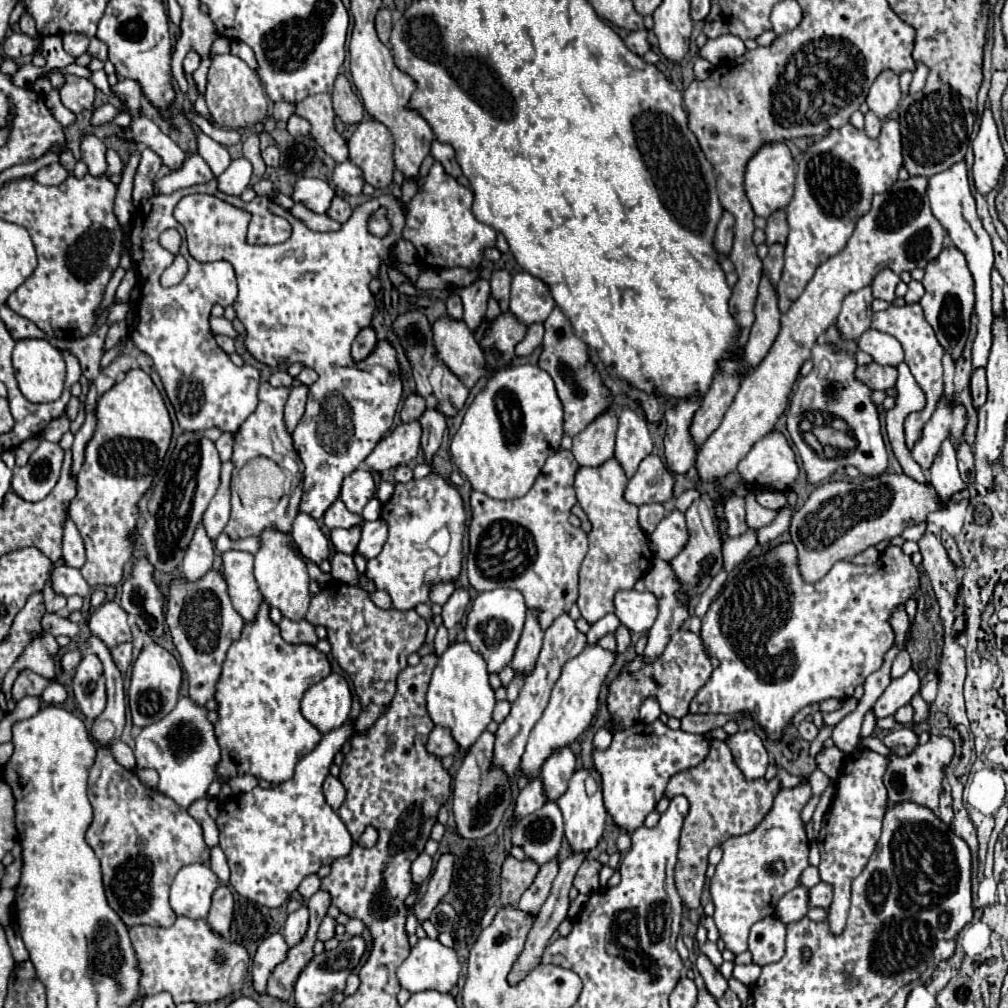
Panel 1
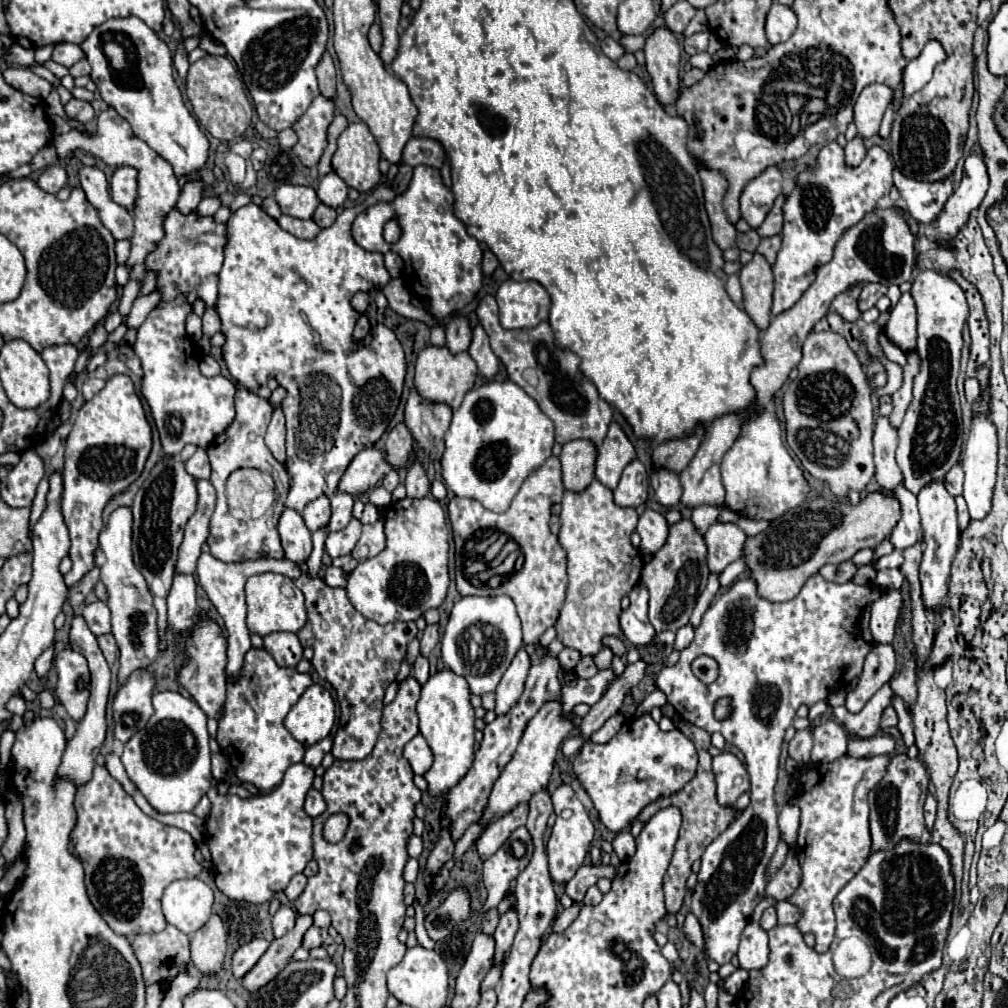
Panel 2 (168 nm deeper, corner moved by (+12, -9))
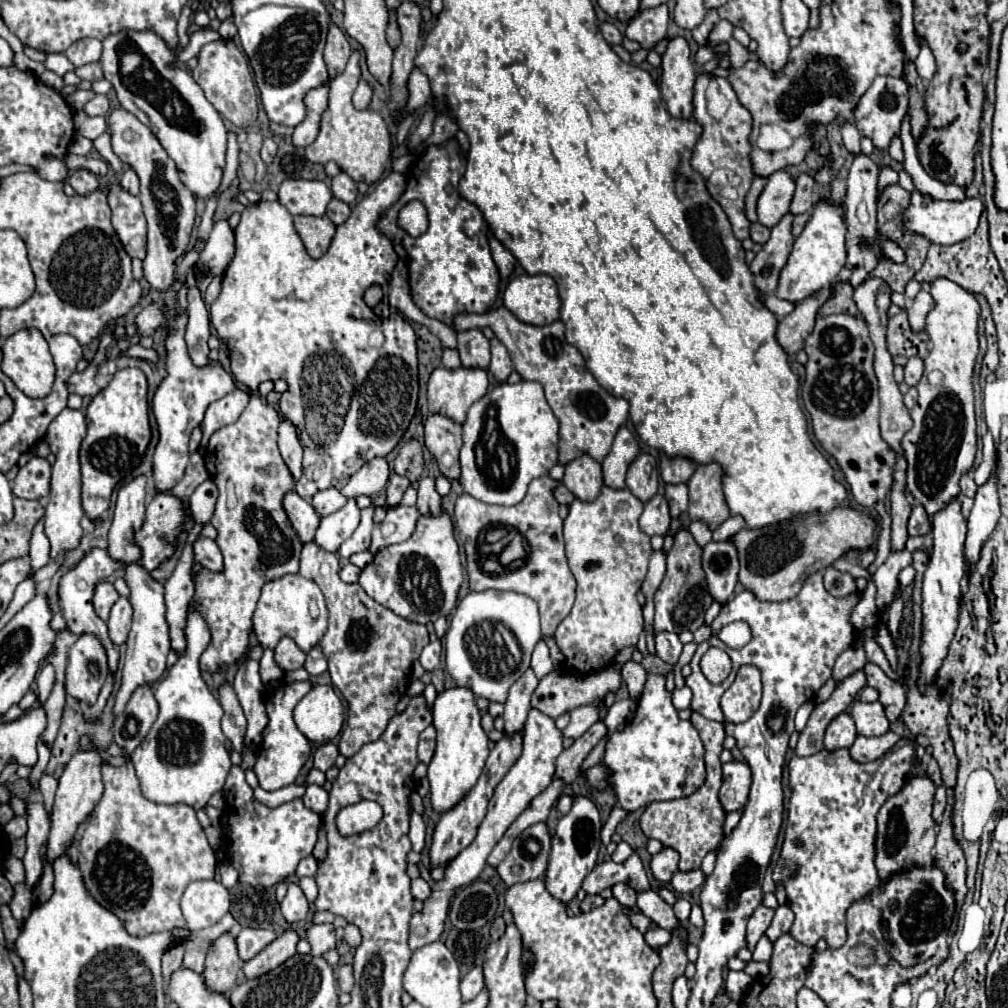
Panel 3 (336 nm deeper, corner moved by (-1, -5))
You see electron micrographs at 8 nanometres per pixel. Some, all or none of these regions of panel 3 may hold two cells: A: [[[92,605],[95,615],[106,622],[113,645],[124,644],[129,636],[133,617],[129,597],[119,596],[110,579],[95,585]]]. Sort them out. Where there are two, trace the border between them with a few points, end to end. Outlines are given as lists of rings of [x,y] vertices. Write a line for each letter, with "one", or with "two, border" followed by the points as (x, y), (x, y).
A: two, border (119, 596), (109, 609), (107, 621)

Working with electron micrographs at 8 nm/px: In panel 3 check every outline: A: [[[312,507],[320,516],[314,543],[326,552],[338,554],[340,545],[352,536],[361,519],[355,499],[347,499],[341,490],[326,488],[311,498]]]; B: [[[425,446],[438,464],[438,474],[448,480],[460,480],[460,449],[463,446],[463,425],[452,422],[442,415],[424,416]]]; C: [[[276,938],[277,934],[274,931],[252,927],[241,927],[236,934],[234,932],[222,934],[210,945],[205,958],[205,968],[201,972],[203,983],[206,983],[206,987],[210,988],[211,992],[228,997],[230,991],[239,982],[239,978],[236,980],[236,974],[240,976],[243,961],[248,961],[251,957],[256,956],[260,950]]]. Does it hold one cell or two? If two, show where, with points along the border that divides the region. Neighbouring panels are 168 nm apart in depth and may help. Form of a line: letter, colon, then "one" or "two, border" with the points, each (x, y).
A: two, border (347, 499), (345, 504), (336, 511), (320, 517)
B: one
C: two, border (235, 934), (234, 943), (242, 961)

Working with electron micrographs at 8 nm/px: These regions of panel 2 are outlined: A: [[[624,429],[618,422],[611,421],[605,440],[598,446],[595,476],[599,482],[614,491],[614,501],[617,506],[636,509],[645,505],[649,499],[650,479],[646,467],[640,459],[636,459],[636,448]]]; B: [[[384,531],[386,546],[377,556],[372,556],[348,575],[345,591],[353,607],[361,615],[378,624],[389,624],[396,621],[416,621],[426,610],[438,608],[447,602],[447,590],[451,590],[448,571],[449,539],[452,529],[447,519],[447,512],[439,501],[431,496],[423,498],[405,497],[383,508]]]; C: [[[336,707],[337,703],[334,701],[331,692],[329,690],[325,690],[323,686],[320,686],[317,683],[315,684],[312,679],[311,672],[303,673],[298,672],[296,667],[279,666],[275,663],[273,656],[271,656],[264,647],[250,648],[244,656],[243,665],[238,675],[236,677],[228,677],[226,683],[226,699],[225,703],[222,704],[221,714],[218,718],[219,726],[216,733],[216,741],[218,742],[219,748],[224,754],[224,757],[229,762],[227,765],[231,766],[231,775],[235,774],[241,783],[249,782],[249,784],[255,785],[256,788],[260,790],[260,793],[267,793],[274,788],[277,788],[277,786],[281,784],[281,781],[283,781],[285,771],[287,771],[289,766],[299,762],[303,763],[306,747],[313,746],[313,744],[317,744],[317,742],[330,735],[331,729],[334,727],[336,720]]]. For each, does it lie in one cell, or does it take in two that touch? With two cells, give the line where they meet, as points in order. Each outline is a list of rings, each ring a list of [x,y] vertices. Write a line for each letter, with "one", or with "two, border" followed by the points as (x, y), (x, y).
A: two, border (636, 459), (633, 459), (622, 470), (614, 490)
B: one
C: two, border (314, 683), (296, 700), (288, 710), (283, 721), (284, 727), (305, 747)

